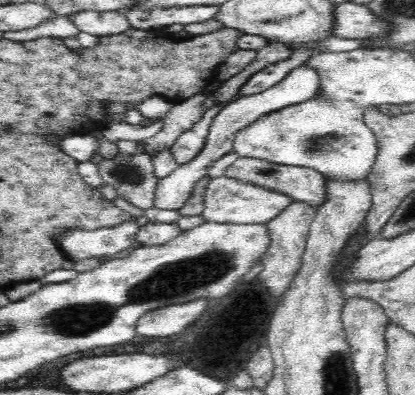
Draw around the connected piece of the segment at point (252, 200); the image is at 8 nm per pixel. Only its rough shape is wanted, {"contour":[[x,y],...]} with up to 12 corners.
{"contour":[[223,175],[207,184],[202,215],[267,224],[293,202]]}

